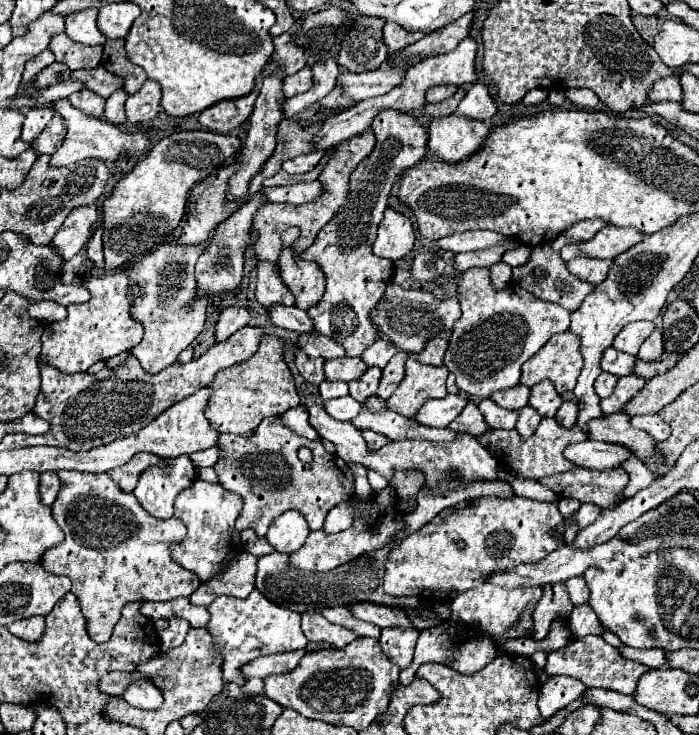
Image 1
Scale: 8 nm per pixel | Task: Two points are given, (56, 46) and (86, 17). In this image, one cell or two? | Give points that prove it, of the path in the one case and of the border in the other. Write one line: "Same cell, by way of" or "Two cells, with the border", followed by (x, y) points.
Two cells, with the border (64, 32), (73, 41), (75, 41), (75, 43), (80, 43), (81, 45), (88, 46), (103, 46)

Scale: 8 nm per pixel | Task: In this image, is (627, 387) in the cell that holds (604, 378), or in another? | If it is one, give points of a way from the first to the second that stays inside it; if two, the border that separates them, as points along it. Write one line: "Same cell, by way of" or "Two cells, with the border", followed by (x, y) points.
Two cells, with the border (601, 399), (611, 396), (611, 393), (613, 393), (615, 387), (617, 386), (618, 378)

